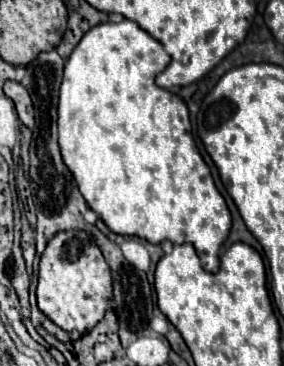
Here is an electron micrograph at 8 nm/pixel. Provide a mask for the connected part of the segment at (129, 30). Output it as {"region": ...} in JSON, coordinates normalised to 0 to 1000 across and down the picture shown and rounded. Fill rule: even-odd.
{"region":[[[430,55],[430,60],[373,60],[373,66],[345,66],[331,77],[317,77],[289,109],[275,115],[275,126],[261,131],[261,142],[246,148],[232,180],[222,191],[218,235],[211,235],[211,273],[204,273],[204,366],[211,366],[211,410],[218,410],[218,432],[232,437],[232,454],[246,459],[246,470],[261,470],[261,492],[282,514],[282,530],[296,536],[296,546],[310,552],[310,563],[352,585],[352,596],[373,607],[373,617],[430,645],[486,645],[507,650],[535,667],[563,667],[570,656],[599,656],[606,667],[648,667],[669,661],[683,667],[711,727],[732,743],[768,743],[775,732],[775,672],[782,661],[803,650],[810,617],[817,617],[817,590],[810,574],[782,541],[782,530],[768,525],[746,470],[732,459],[732,448],[711,437],[683,377],[669,372],[669,317],[662,317],[662,290],[648,284],[648,273],[627,257],[606,257],[577,240],[563,240],[542,213],[577,191],[577,180],[592,180],[599,153],[585,148],[577,126],[528,98],[521,87],[507,87],[479,60],[465,55]]]}

